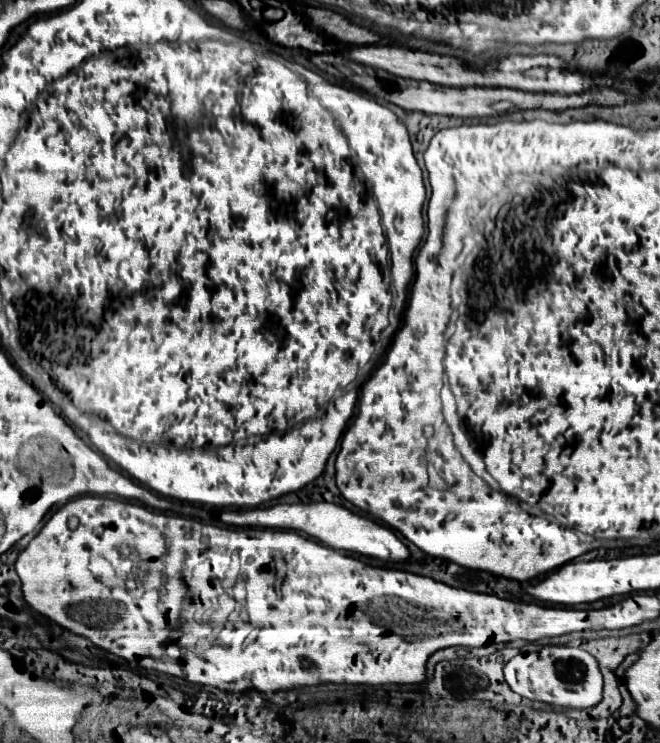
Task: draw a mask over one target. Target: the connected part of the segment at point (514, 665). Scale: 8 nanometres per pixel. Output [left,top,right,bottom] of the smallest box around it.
[503,646,603,708]

